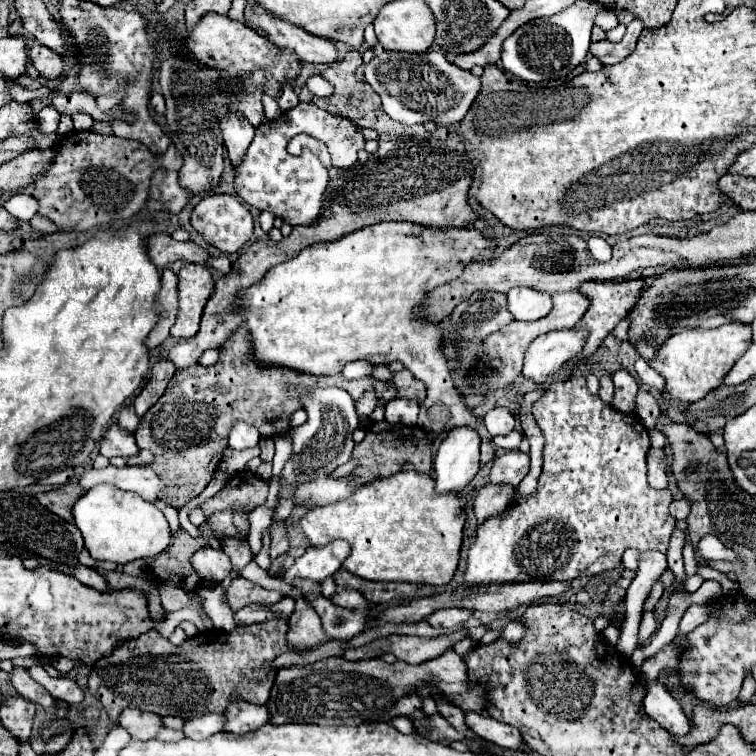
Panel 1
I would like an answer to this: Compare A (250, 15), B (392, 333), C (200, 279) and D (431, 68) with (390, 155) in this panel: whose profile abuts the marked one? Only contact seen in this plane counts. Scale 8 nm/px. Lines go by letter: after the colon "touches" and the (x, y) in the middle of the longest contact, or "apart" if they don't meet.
A: touches (336, 60)
B: touches (375, 224)
C: touches (201, 315)
D: touches (386, 112)

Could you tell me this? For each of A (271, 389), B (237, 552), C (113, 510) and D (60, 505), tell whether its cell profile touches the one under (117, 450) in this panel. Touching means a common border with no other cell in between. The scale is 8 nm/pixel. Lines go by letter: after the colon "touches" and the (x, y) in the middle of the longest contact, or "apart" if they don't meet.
A: touches (135, 442)
B: apart
C: apart
D: apart

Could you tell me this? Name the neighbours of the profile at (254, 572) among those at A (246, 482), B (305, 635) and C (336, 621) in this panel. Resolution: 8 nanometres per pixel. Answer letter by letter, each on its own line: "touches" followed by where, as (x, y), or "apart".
A: apart
B: touches (296, 592)
C: touches (299, 588)

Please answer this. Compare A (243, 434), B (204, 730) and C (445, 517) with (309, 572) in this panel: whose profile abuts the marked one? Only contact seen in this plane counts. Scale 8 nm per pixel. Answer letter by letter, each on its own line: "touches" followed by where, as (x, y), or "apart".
A: apart
B: apart
C: touches (336, 540)

